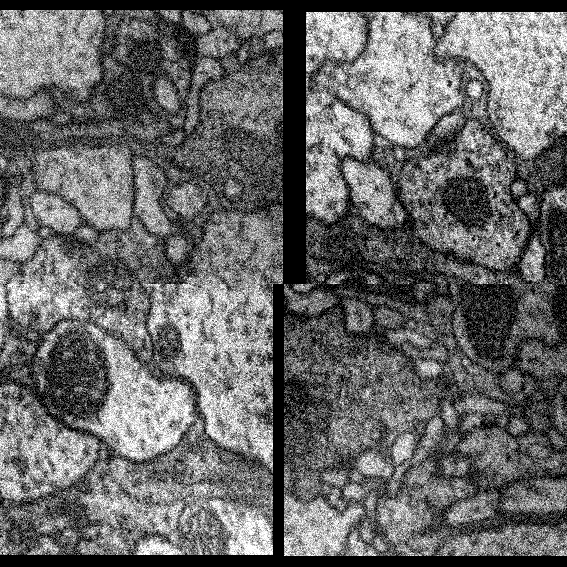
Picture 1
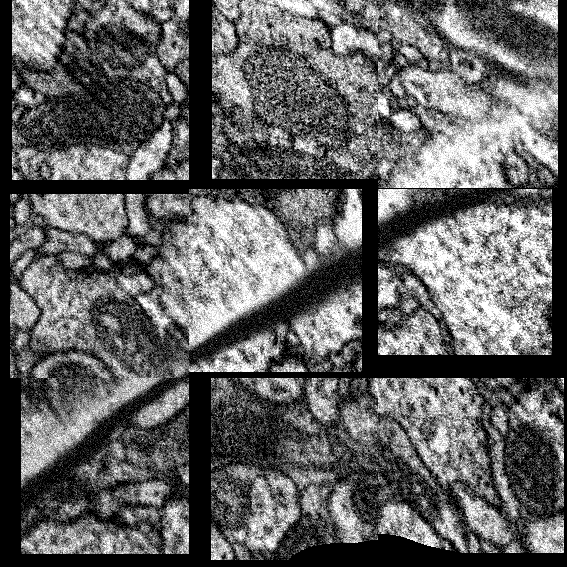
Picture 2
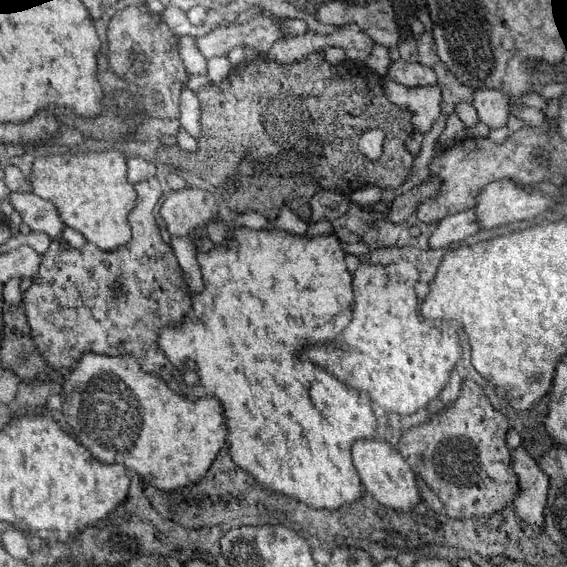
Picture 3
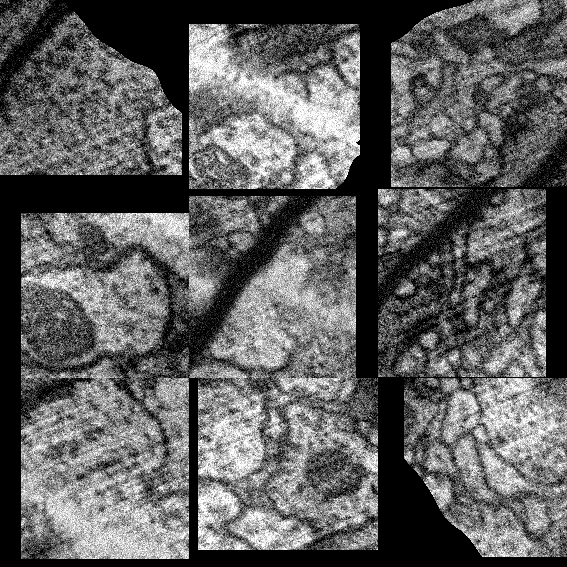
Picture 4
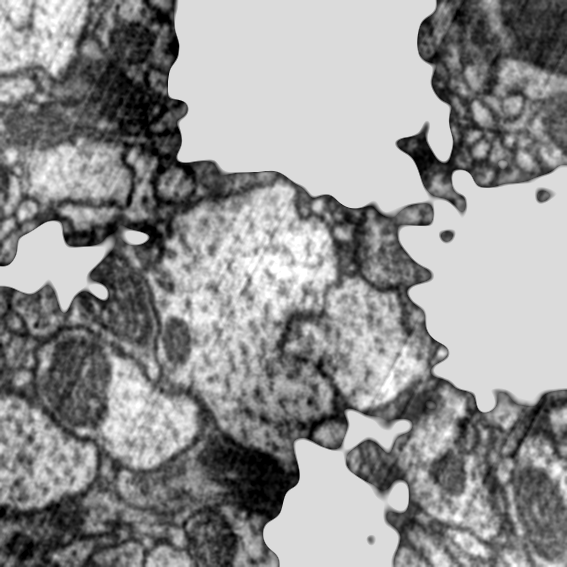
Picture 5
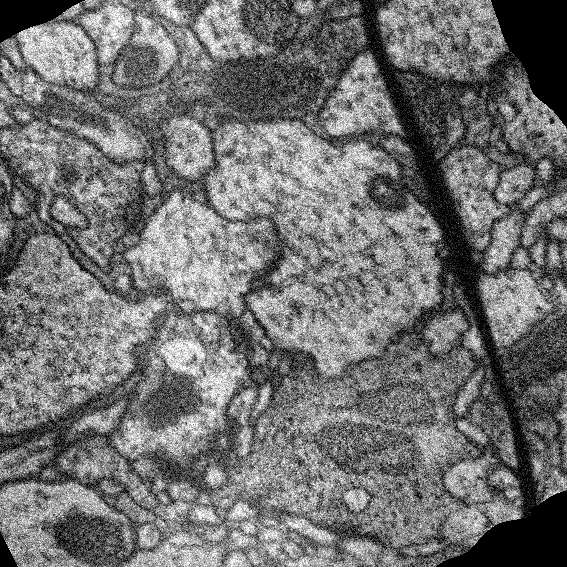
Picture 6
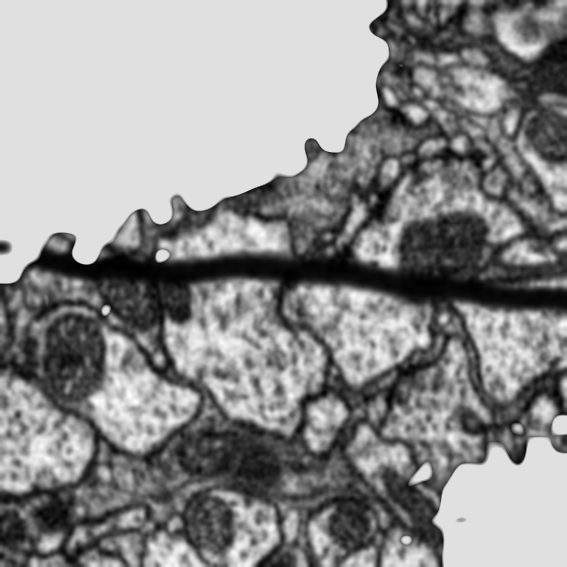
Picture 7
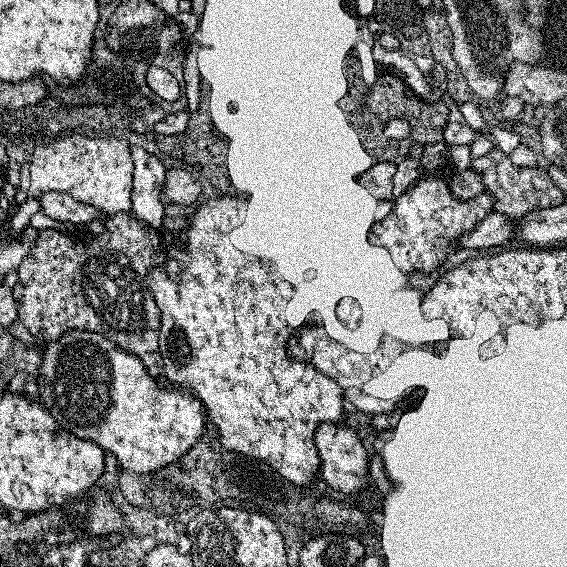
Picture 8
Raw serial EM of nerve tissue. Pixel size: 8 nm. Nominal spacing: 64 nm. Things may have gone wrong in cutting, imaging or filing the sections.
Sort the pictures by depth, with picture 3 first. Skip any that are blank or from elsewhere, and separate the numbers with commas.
3, 4, 1, 8, 5, 6, 7, 2

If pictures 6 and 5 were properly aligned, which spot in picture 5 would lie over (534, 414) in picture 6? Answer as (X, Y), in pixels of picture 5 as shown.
(90, 63)

